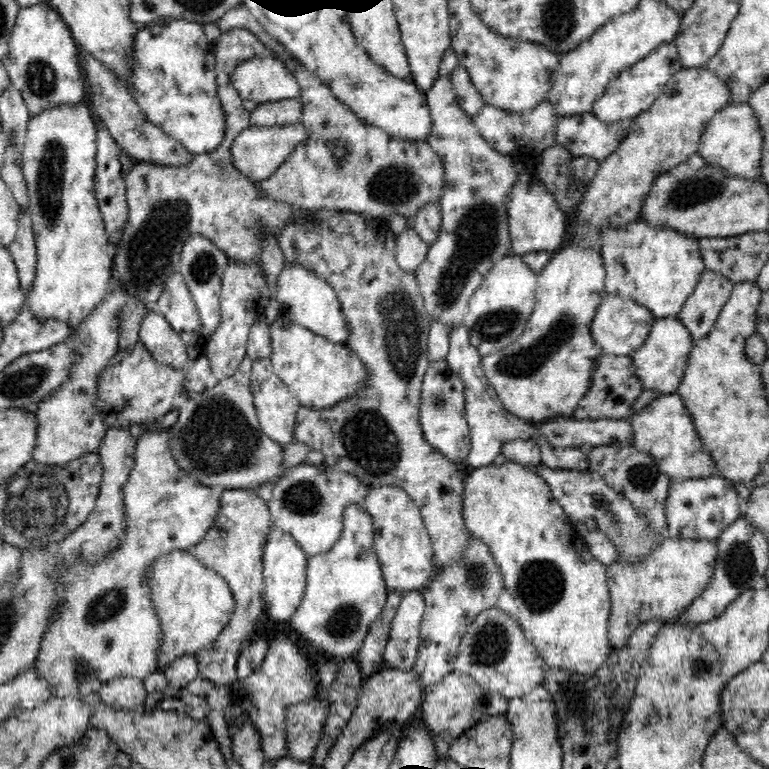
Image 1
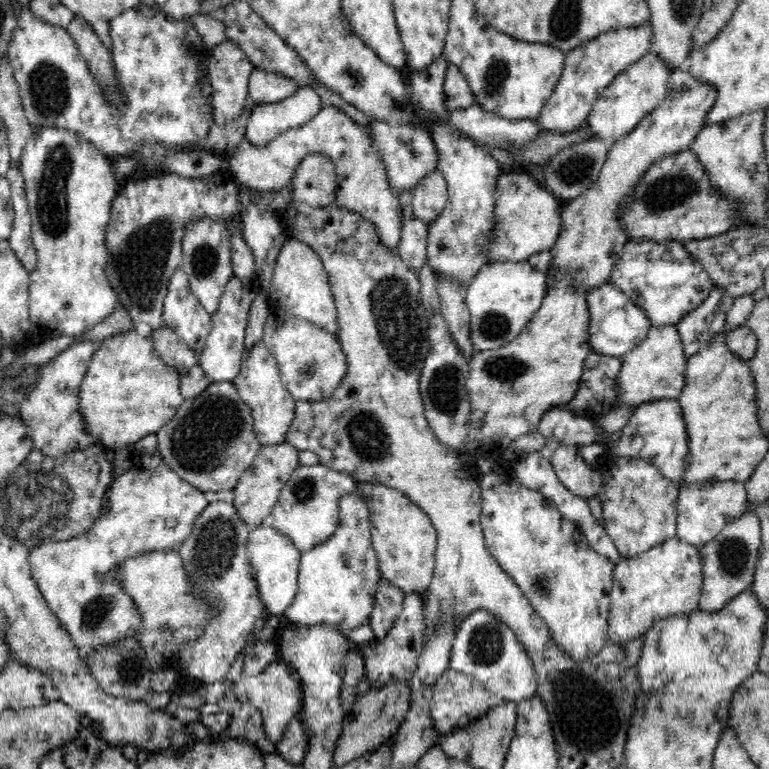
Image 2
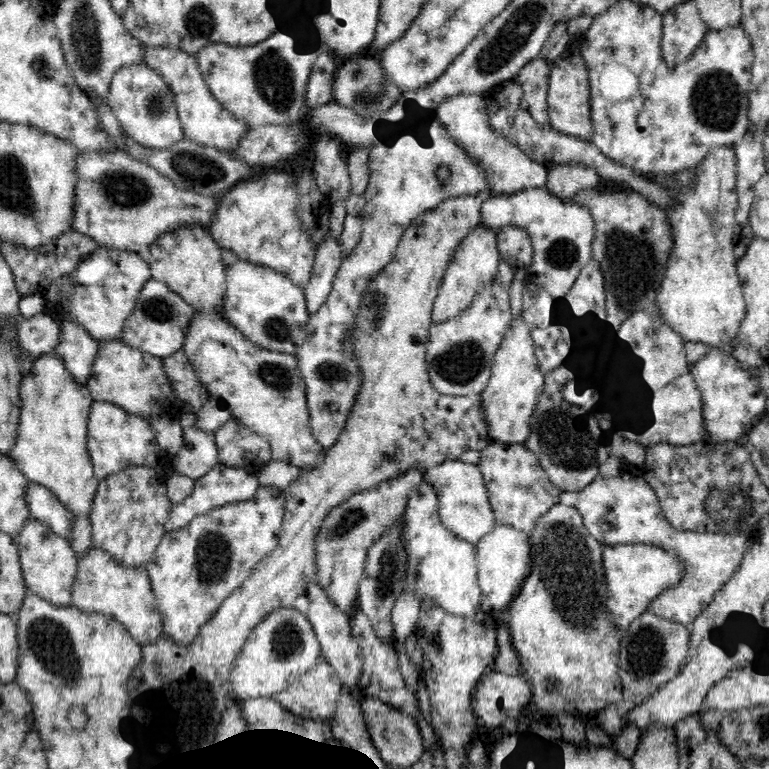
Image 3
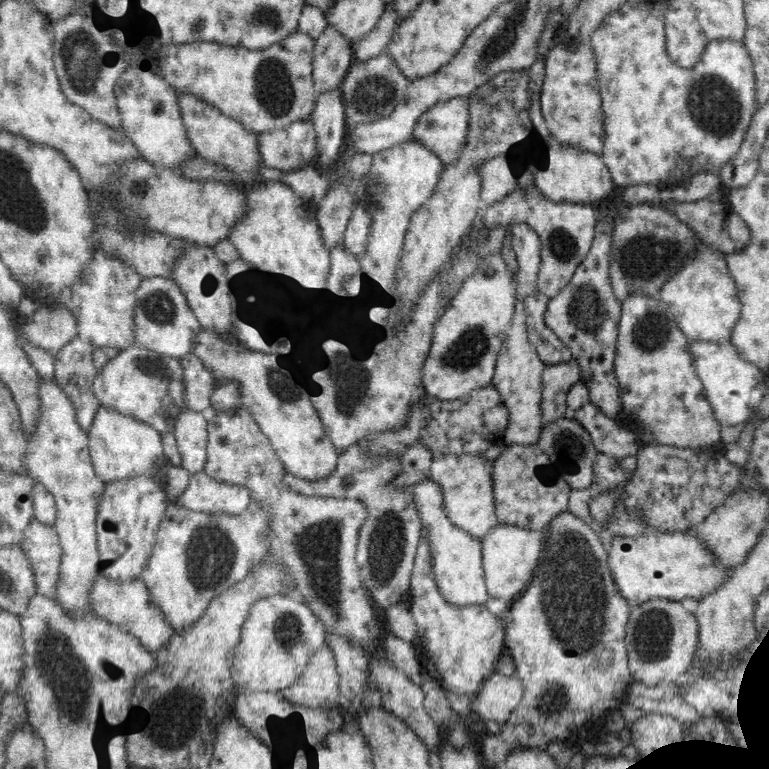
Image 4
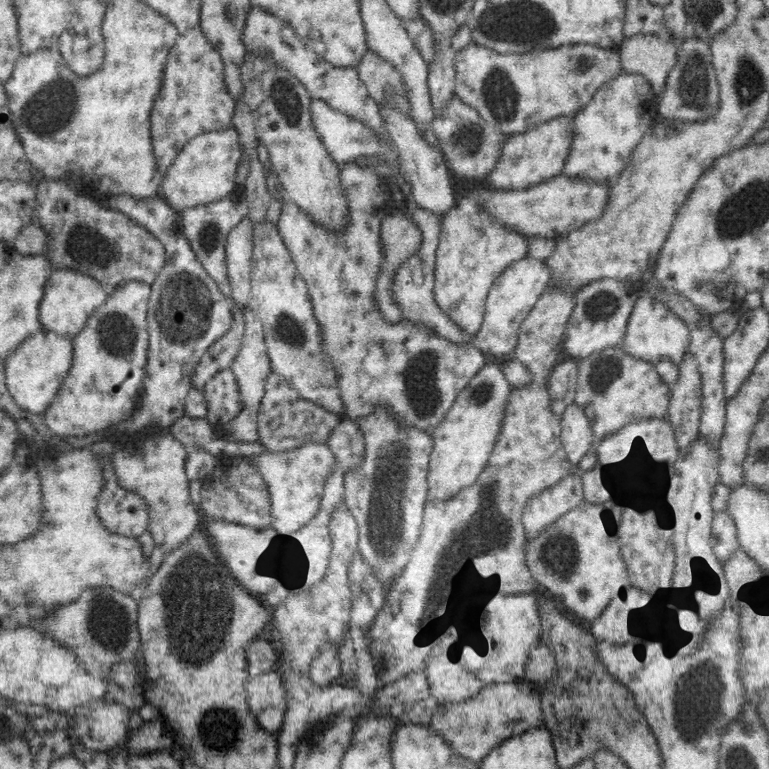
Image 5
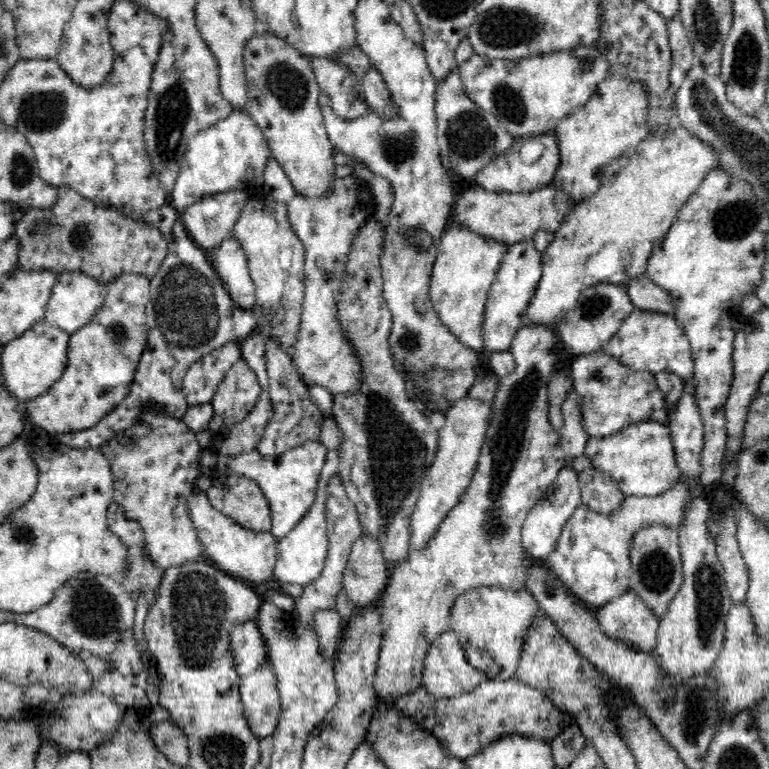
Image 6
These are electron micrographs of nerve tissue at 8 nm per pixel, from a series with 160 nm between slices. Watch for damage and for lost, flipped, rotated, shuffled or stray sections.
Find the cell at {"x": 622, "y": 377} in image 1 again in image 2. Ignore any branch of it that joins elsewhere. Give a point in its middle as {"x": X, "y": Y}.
{"x": 598, "y": 395}

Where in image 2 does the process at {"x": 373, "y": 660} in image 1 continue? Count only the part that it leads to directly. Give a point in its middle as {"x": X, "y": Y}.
{"x": 390, "y": 600}

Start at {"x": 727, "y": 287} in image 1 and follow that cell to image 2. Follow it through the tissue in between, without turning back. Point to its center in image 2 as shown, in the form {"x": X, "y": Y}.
{"x": 707, "y": 319}

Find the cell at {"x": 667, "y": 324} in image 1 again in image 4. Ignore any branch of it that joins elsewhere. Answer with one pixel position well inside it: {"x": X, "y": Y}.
{"x": 137, "y": 382}

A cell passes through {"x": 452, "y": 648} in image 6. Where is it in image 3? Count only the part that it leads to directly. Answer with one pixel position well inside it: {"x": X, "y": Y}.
{"x": 314, "y": 696}

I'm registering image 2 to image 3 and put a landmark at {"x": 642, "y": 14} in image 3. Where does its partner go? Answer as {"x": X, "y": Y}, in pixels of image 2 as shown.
{"x": 126, "y": 14}

